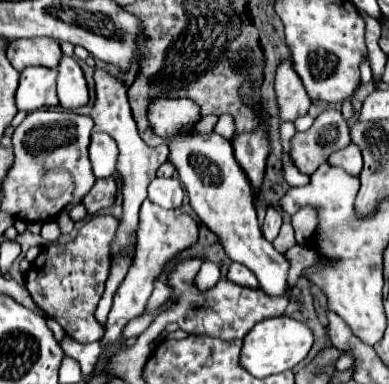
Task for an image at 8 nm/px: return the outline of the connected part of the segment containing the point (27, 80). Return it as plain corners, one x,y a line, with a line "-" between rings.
26,67
20,75
20,85
16,91
16,107
24,111
34,111
54,105
58,105
56,69

